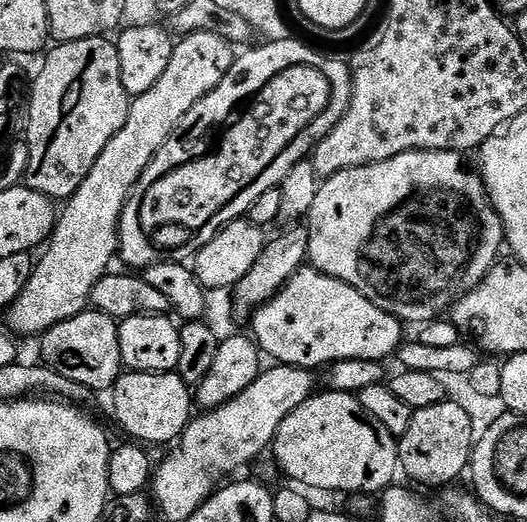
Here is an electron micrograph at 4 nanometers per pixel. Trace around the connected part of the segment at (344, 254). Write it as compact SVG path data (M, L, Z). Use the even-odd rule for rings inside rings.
M418 149L412 153L402 153L393 159L385 159L381 163L343 169L337 175L326 178L320 184L317 199L313 199L311 212L305 218L305 224L309 231L307 260L310 268L321 271L333 279L345 282L357 291L361 291L361 295L365 295L365 299L369 299L377 307L381 307L381 311L399 318L404 323L410 323L410 321L426 323L442 318L458 298L465 296L469 291L473 291L473 287L477 287L477 283L481 283L481 279L485 279L487 272L500 260L499 248L504 248L505 245L503 224L495 209L491 194L488 193L487 187L478 172L472 166L470 169L463 160L465 157L461 153Z

